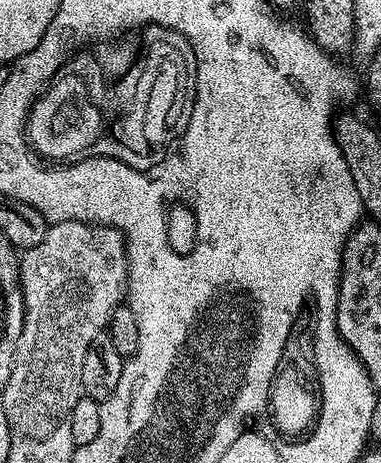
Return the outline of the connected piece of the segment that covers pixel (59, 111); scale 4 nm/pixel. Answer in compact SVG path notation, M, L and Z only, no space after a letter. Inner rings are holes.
M147 25L131 33L134 33L131 37L107 49L76 54L54 74L44 92L34 102L26 122L29 148L39 158L47 157L50 163L70 163L92 157L117 157L126 165L137 166L142 163L138 161L147 157L150 163L154 163L160 157L158 149L165 150L166 141L173 142L188 127L194 96L198 90L198 68L192 47L184 35L162 25ZM109 57L127 57L130 61L138 57L138 66L127 77L118 77L110 86L106 86L102 82L102 64Z

